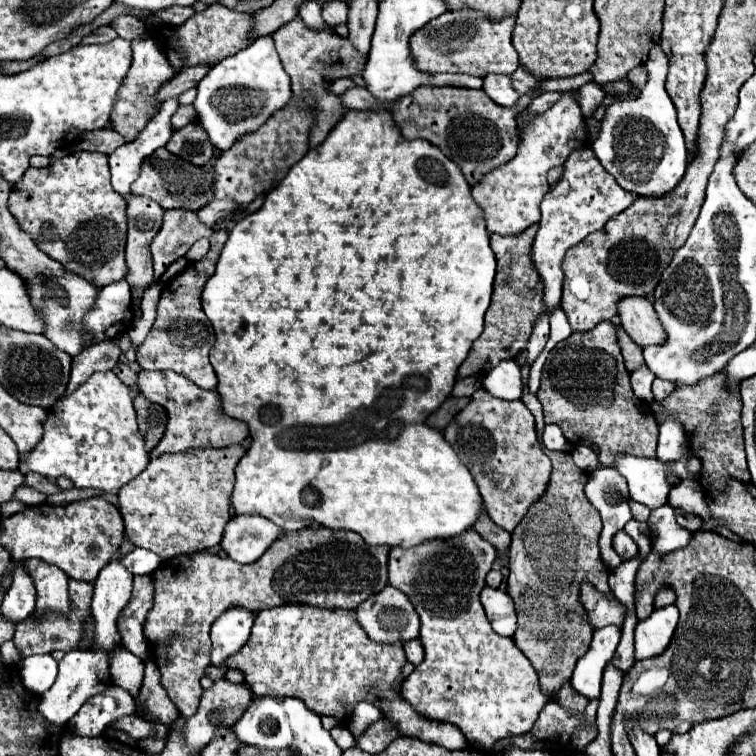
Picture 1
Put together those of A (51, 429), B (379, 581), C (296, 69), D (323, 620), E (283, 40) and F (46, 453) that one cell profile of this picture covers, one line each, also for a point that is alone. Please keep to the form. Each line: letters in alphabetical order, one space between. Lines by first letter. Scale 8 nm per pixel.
A F
B
C E
D

